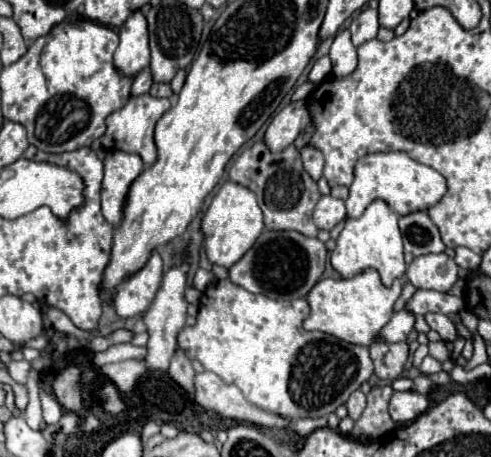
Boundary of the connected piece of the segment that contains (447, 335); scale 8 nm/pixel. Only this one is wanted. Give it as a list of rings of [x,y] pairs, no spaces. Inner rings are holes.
[[[429,313],[429,315],[425,315],[425,321],[427,321],[429,327],[431,327],[433,331],[437,331],[443,339],[447,339],[447,341],[455,341],[455,339],[457,339],[457,329],[455,329],[451,317],[447,317],[447,315],[443,315],[443,313]]]

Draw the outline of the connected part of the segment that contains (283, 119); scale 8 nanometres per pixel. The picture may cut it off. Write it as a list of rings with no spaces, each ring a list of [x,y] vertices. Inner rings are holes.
[[[295,101],[289,103],[285,109],[281,109],[273,121],[269,123],[267,131],[265,131],[265,139],[263,143],[271,149],[271,151],[283,151],[285,147],[289,147],[295,137],[309,125],[309,111],[305,107],[305,101]]]

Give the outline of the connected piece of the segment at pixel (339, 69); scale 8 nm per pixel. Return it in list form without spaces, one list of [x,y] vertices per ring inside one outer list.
[[[343,29],[333,39],[333,45],[329,49],[329,57],[333,61],[333,77],[347,77],[357,67],[357,49],[351,43],[349,29]]]

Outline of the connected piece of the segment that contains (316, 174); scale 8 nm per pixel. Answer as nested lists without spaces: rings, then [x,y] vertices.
[[[303,147],[301,159],[303,159],[303,167],[305,167],[305,171],[309,171],[311,179],[319,181],[321,175],[323,175],[323,155],[321,155],[321,151],[317,151],[313,147]]]

